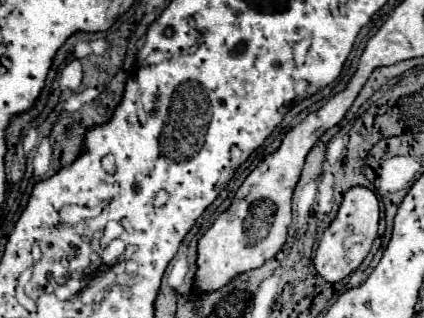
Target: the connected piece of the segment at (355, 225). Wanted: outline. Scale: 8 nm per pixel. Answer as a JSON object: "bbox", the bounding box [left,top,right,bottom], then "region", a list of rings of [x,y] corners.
{"bbox":[314,187,380,283],"region":[[[366,187],[348,189],[336,219],[324,231],[322,241],[318,243],[316,257],[314,257],[316,271],[328,283],[336,283],[336,281],[342,281],[344,277],[348,277],[354,269],[358,269],[358,265],[364,261],[364,257],[368,255],[368,251],[376,239],[378,221],[380,221],[380,205],[378,205],[374,191],[370,191]]]}

